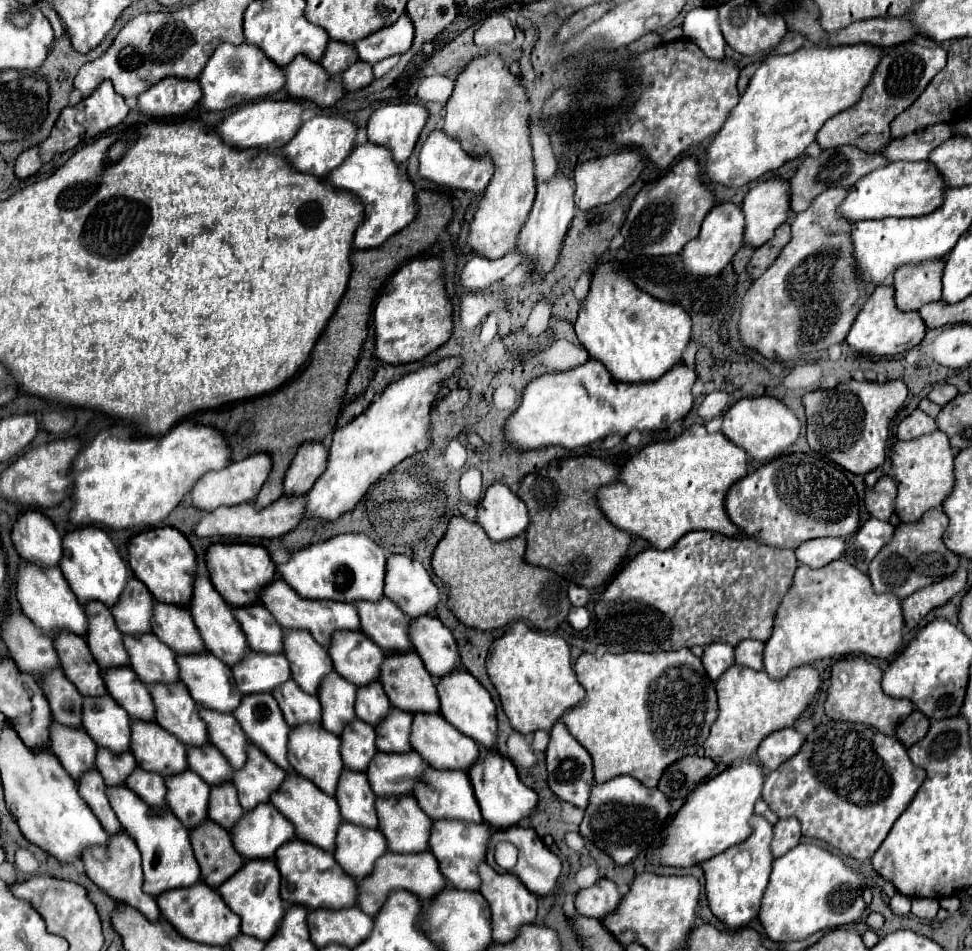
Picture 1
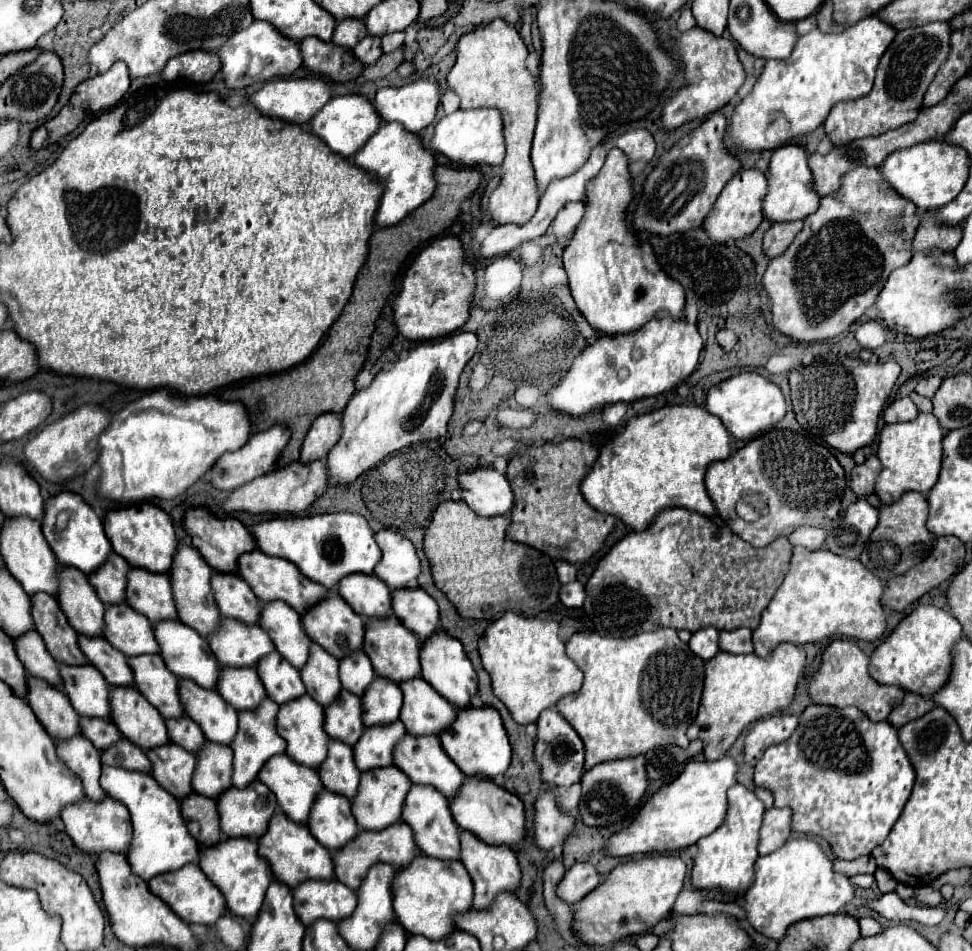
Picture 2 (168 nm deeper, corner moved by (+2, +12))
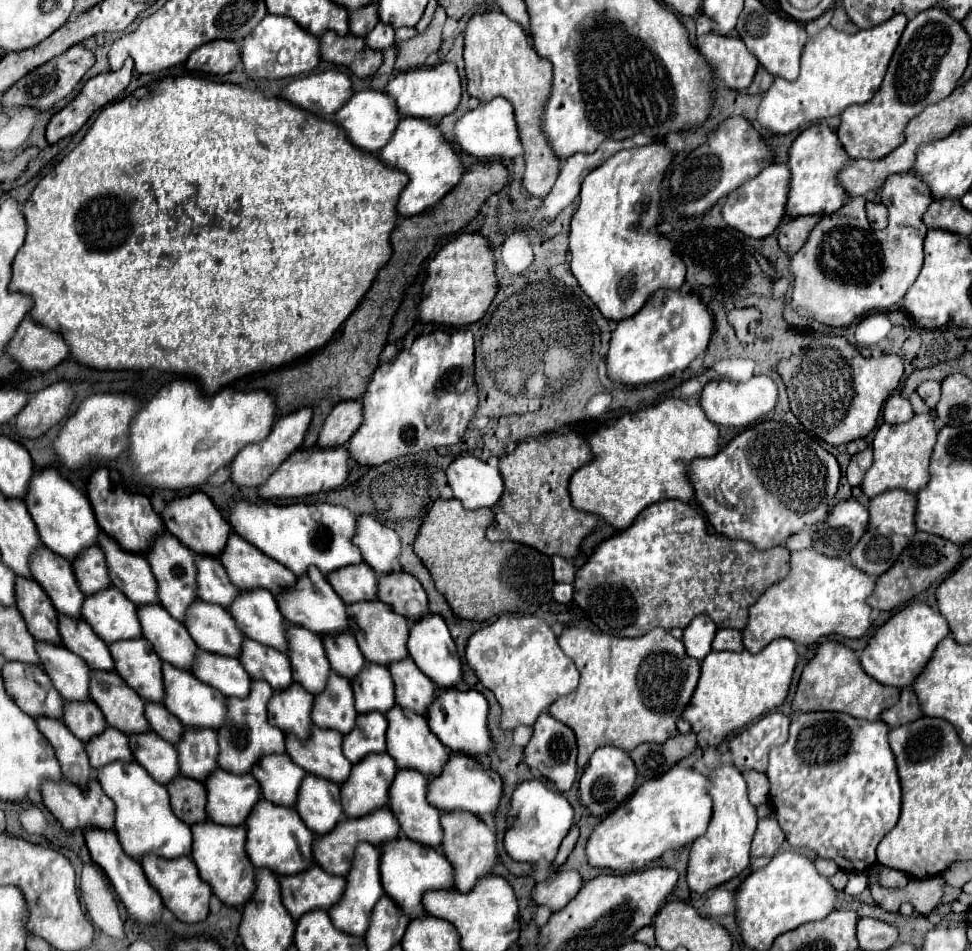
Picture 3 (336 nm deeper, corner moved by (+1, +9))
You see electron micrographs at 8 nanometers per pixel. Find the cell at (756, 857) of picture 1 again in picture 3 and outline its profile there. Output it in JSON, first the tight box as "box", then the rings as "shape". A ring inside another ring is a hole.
{"box":[687,765,759,893],"shape":[[[723,765],[715,769],[709,777],[713,781],[709,789],[709,795],[713,797],[713,817],[707,833],[691,845],[691,855],[687,865],[687,883],[695,893],[705,893],[741,875],[747,869],[751,841],[759,821],[755,807],[747,799],[747,785],[735,767]]]}

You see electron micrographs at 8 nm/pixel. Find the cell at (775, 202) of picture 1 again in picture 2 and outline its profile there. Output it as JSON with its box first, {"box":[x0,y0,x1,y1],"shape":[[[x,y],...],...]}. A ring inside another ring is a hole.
{"box":[764,144,820,222],"shape":[[[786,144],[772,154],[770,168],[768,168],[768,196],[764,198],[764,218],[770,222],[784,222],[784,220],[802,220],[808,214],[818,210],[820,194],[814,188],[812,170],[808,166],[808,152],[800,144]]]}

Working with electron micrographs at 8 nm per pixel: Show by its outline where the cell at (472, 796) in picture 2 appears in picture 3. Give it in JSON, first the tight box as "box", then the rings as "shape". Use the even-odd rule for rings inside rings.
{"box":[429,753,503,819],"shape":[[[451,753],[441,777],[435,777],[429,783],[429,803],[439,811],[465,811],[479,819],[497,815],[499,801],[503,797],[503,781],[491,767],[489,769],[483,767],[485,765],[475,757]]]}

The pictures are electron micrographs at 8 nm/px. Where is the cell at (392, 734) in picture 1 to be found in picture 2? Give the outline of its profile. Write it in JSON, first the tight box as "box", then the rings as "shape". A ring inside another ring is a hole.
{"box":[362,676,402,726],"shape":[[[376,676],[362,696],[362,722],[366,726],[390,724],[398,720],[402,708],[402,690],[396,682]]]}

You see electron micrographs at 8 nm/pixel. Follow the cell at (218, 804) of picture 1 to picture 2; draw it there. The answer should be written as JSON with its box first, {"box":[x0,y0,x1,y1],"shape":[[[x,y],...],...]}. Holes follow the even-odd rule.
{"box":[192,742,232,798],"shape":[[[206,742],[196,754],[192,788],[208,798],[218,798],[232,786],[232,750],[216,742]]]}

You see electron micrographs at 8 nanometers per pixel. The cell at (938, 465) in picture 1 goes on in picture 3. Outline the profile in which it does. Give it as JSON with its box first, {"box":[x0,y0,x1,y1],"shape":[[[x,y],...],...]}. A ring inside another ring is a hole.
{"box":[861,413,937,497],"shape":[[[931,413],[915,415],[907,423],[889,425],[883,423],[873,439],[873,465],[861,483],[861,489],[867,497],[877,497],[891,489],[905,489],[911,493],[921,491],[929,483],[929,463],[933,455],[933,447],[937,441],[935,417]]]}

